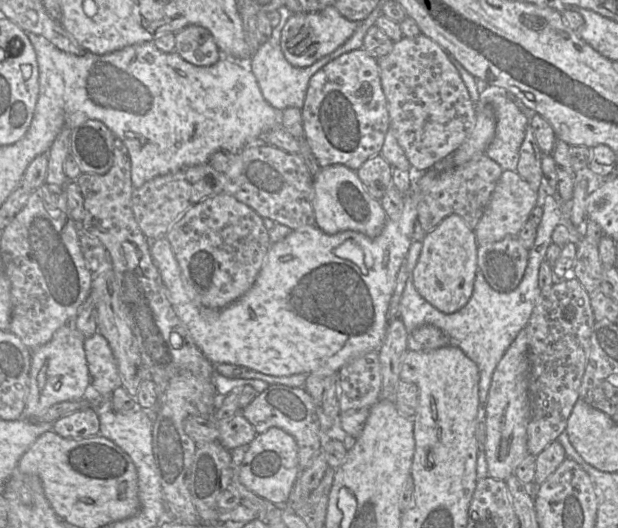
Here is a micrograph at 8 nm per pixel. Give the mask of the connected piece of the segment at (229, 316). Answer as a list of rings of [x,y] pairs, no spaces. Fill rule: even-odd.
[[[414,180],[409,191],[404,194],[404,207],[401,217],[398,220],[387,219],[381,232],[376,237],[368,237],[356,231],[342,231],[337,234],[326,234],[321,231],[317,226],[304,226],[299,229],[292,230],[284,239],[272,243],[266,256],[265,263],[254,283],[252,288],[243,295],[240,299],[232,304],[218,310],[210,309],[201,305],[201,303],[193,297],[193,295],[185,287],[182,280],[181,270],[175,258],[172,247],[167,240],[166,236],[157,240],[151,241],[150,253],[153,261],[159,271],[162,282],[165,285],[168,293],[169,301],[180,320],[188,328],[195,344],[204,354],[204,356],[212,364],[229,363],[252,369],[254,371],[271,376],[290,376],[293,374],[333,374],[338,371],[350,360],[366,354],[371,351],[378,352],[385,338],[387,326],[389,321],[387,319],[387,311],[389,308],[390,299],[394,292],[396,285],[396,277],[401,265],[405,262],[409,247],[412,241],[412,233],[414,224],[417,221],[417,204],[418,204],[418,187],[415,186]],[[350,241],[357,244],[364,254],[365,269],[359,269],[350,260],[345,260],[334,254],[334,250],[340,244]],[[283,256],[289,256],[288,261],[283,261]]]

